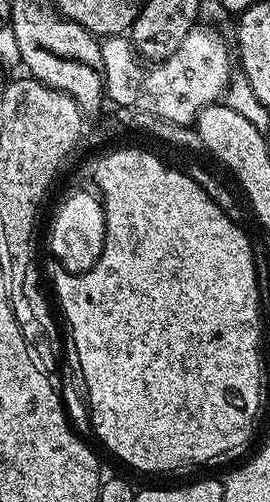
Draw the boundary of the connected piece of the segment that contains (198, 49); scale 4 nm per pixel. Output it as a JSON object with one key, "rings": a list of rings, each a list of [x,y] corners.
{"rings":[[[196,27],[180,43],[180,48],[168,59],[147,63],[138,56],[129,36],[107,37],[100,45],[100,72],[104,78],[104,93],[115,101],[118,109],[136,107],[136,111],[148,111],[168,119],[172,123],[193,126],[198,120],[198,112],[204,107],[221,102],[230,86],[232,49],[222,42],[217,28]]]}

